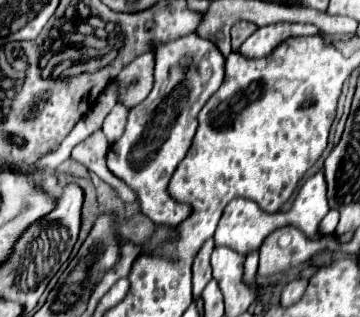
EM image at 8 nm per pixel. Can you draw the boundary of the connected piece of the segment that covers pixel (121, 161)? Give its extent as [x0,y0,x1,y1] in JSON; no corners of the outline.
[108,34,224,228]

